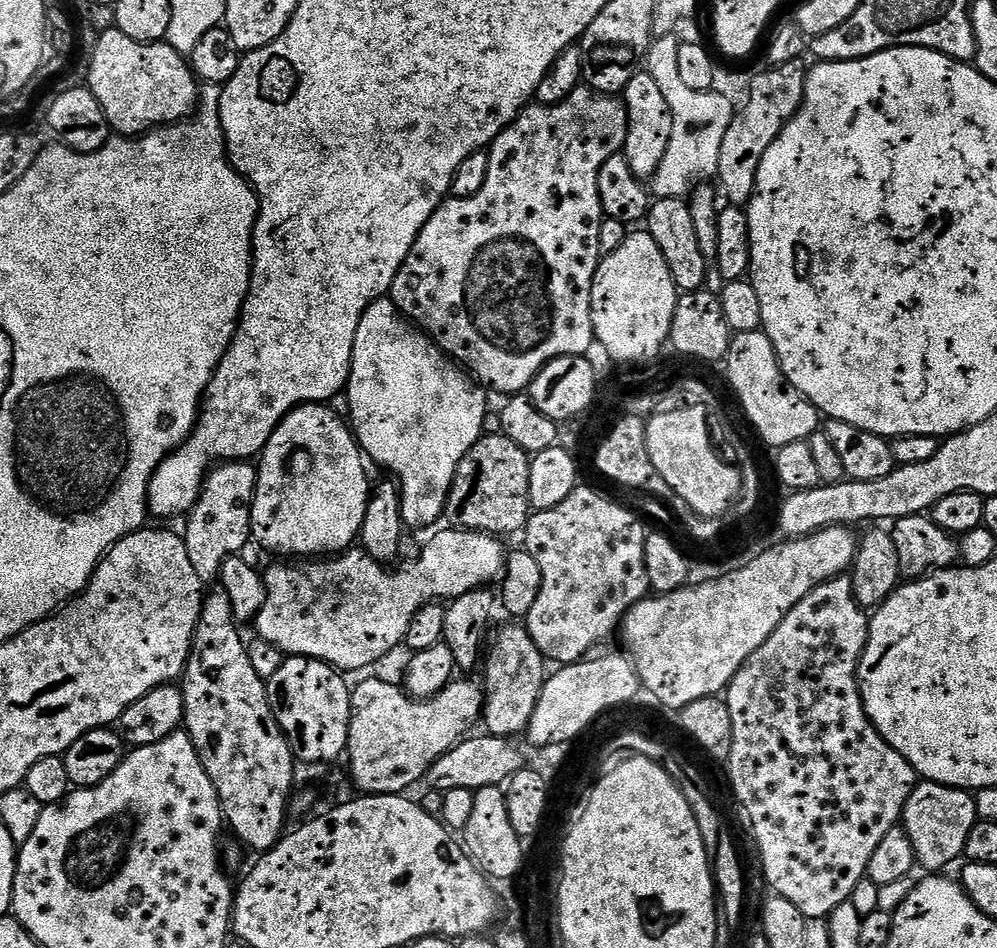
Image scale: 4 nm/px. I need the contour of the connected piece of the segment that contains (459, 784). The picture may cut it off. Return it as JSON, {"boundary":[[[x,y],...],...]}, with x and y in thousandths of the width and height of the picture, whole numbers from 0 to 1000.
{"boundary":[[[482,774],[470,775],[454,787],[447,795],[443,795],[431,808],[427,823],[432,830],[443,836],[451,833],[471,833],[477,835],[487,829],[505,828],[521,810],[527,809],[528,802],[522,789],[513,780],[505,776]]]}

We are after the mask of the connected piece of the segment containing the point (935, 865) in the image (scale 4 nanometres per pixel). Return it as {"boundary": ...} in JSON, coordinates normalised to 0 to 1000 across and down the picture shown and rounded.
{"boundary":[[[920,826],[907,851],[905,871],[917,892],[919,910],[932,921],[951,918],[959,906],[967,903],[969,884],[977,876],[980,866],[979,841],[974,834],[954,831],[948,827]]]}

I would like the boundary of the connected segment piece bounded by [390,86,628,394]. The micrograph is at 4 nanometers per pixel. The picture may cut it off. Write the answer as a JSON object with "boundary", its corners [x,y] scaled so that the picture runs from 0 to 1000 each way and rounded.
{"boundary":[[[589,91],[577,93],[572,100],[564,108],[559,110],[540,110],[535,109],[533,112],[527,113],[526,117],[518,123],[517,129],[510,135],[504,136],[493,149],[488,157],[491,167],[491,179],[487,184],[487,196],[483,196],[483,200],[479,200],[479,205],[475,205],[471,209],[446,210],[441,216],[440,222],[431,230],[431,234],[427,234],[427,238],[423,238],[423,243],[419,247],[419,251],[415,255],[415,259],[411,264],[411,268],[407,272],[407,276],[403,276],[403,281],[399,285],[399,289],[393,299],[393,307],[391,314],[397,320],[397,326],[401,332],[408,335],[416,345],[424,348],[434,359],[435,362],[445,370],[446,376],[452,378],[458,385],[464,386],[486,410],[494,409],[497,414],[506,414],[505,416],[522,416],[527,411],[533,410],[534,400],[547,388],[554,380],[559,380],[562,376],[590,376],[593,367],[596,367],[596,344],[594,343],[594,303],[596,302],[596,289],[598,282],[602,280],[604,273],[602,269],[602,261],[600,259],[600,243],[602,234],[606,228],[606,218],[602,212],[600,205],[600,179],[604,179],[604,171],[608,171],[608,167],[619,164],[625,157],[628,148],[628,137],[630,136],[630,115],[626,113],[626,107],[621,100],[601,97]]]}

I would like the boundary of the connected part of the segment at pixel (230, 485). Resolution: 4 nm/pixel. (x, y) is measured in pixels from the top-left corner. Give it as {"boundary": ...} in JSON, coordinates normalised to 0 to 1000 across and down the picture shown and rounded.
{"boundary":[[[243,485],[216,491],[205,503],[199,530],[188,541],[189,554],[183,557],[187,584],[191,584],[191,594],[206,618],[220,613],[226,593],[253,570],[253,531],[257,524],[258,497],[256,488]]]}

